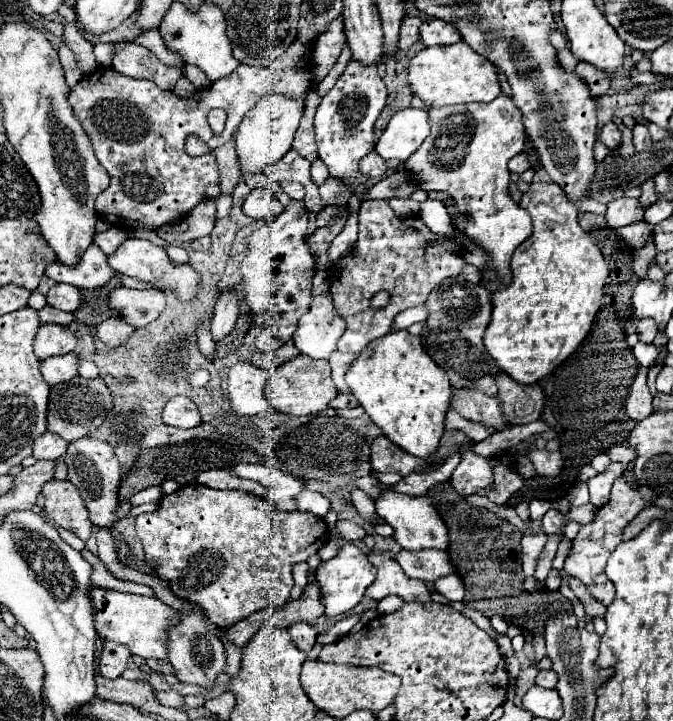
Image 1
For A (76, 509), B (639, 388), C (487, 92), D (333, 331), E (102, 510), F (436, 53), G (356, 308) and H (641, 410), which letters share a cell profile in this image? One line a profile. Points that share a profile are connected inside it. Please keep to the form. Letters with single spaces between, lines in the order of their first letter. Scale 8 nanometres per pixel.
A
B H
C F
D
E
G

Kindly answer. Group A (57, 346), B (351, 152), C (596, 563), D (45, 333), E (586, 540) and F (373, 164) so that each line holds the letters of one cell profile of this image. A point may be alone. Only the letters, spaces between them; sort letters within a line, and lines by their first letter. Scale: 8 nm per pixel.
A D
B
C E
F

